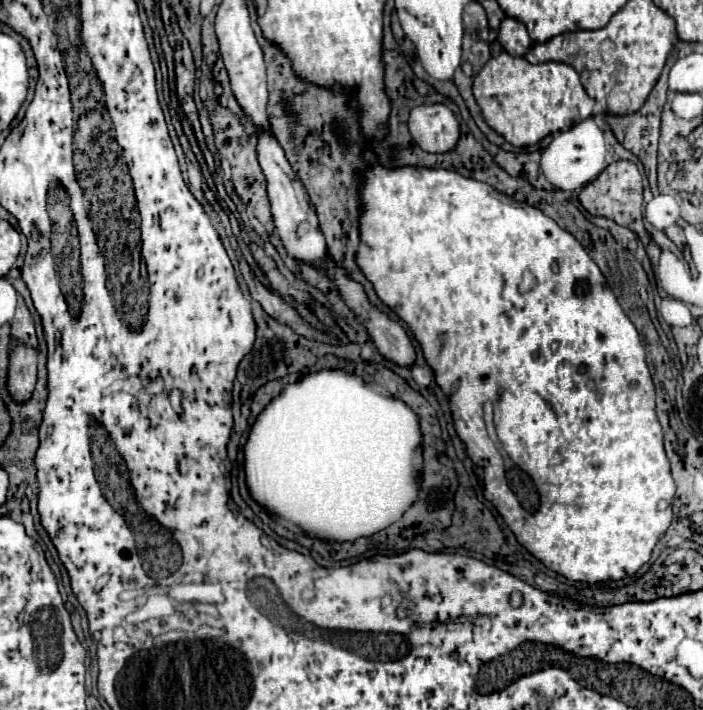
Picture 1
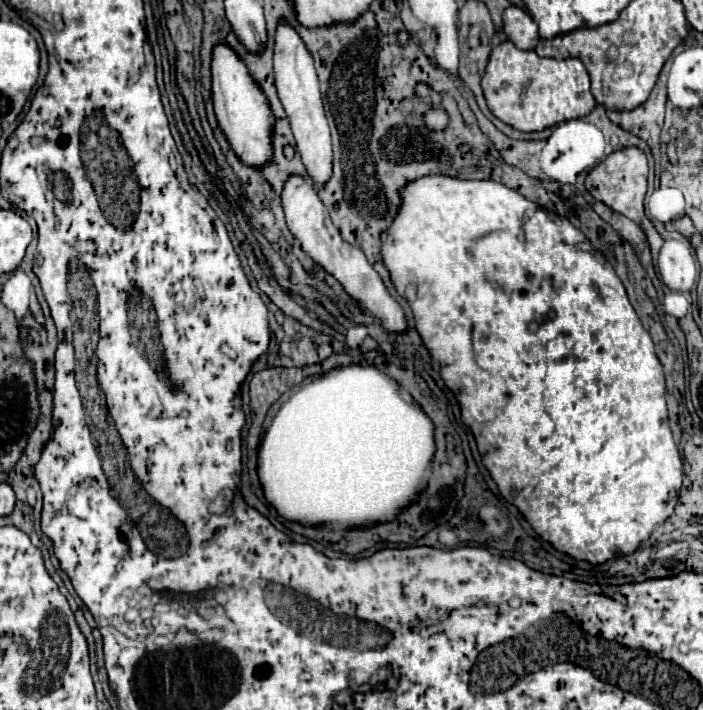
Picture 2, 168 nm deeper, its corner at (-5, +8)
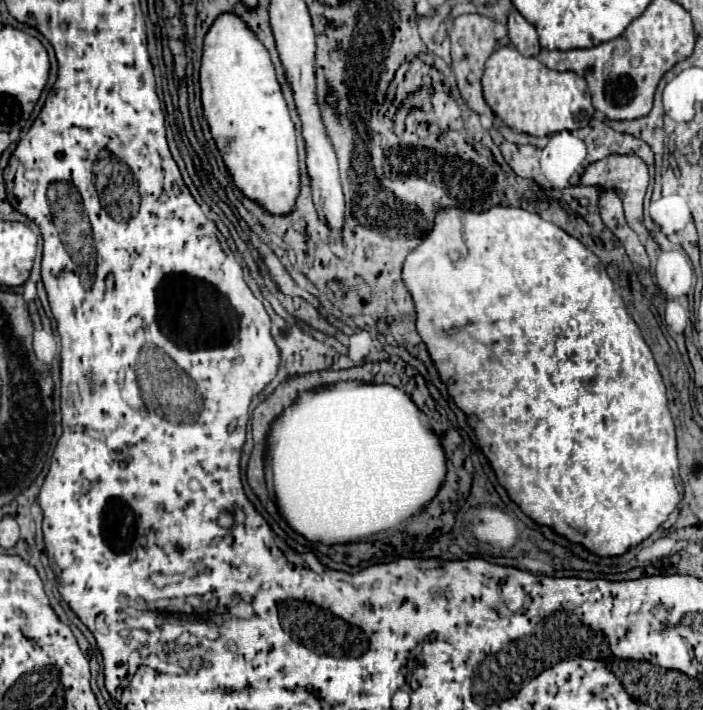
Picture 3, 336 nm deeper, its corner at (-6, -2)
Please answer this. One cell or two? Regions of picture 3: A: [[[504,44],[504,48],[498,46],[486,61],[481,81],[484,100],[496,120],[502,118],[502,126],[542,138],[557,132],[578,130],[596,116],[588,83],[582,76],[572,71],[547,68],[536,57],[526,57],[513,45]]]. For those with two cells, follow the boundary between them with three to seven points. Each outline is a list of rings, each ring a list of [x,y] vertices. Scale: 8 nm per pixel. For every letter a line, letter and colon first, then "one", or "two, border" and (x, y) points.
A: one

